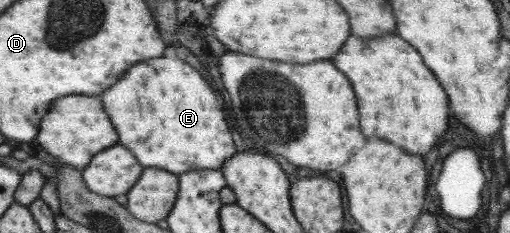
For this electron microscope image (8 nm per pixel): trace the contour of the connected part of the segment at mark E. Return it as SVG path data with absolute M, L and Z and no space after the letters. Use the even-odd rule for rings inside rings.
M158 57L156 61L136 63L127 73L118 85L99 97L104 97L103 105L108 105L106 113L112 113L112 121L116 121L116 129L120 129L120 145L132 149L132 153L140 157L140 165L160 167L178 175L200 169L221 170L225 161L236 153L230 127L216 105L216 95L202 75L184 60Z

